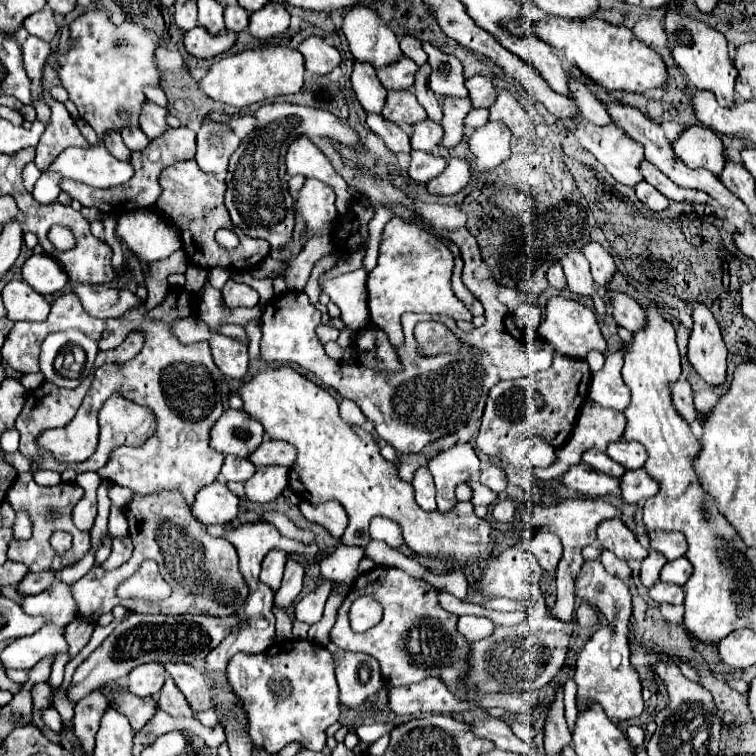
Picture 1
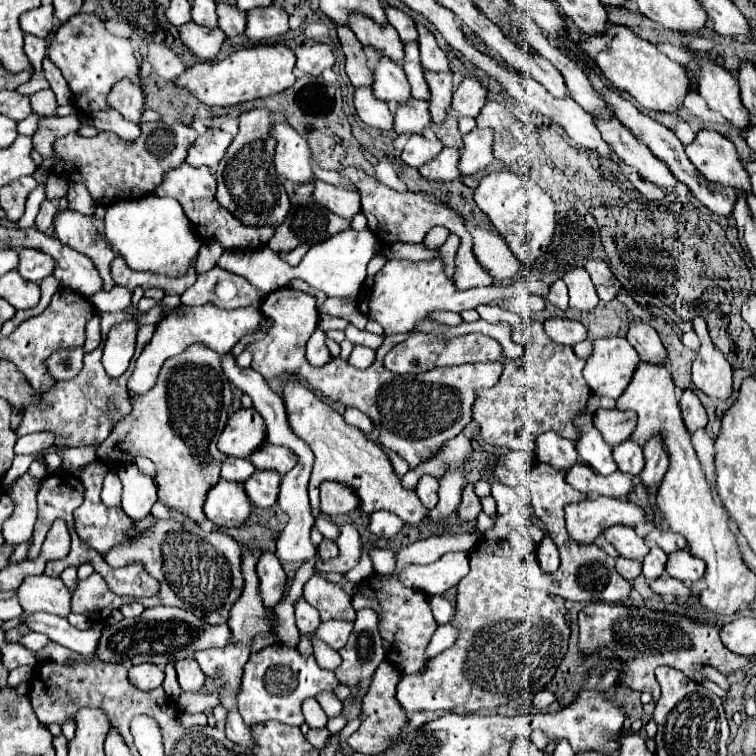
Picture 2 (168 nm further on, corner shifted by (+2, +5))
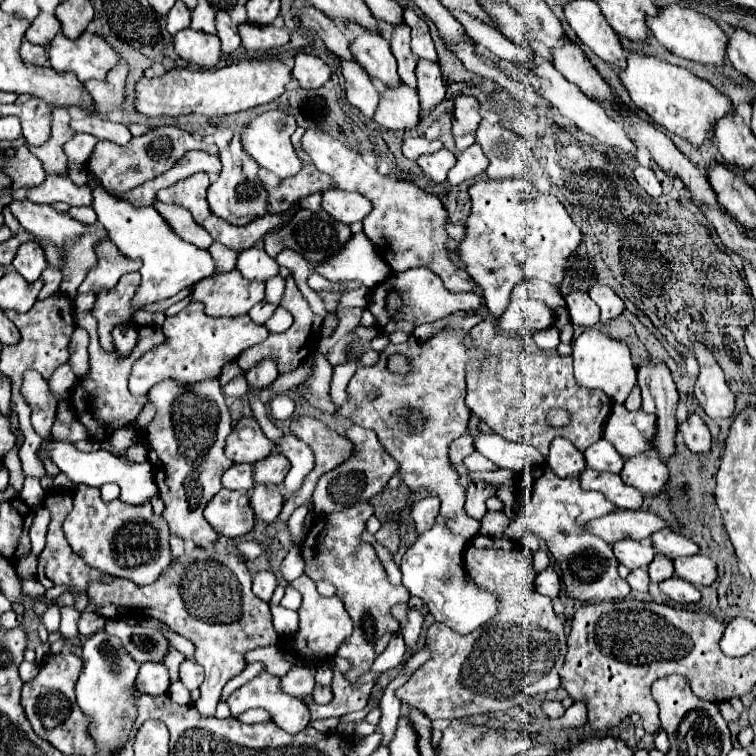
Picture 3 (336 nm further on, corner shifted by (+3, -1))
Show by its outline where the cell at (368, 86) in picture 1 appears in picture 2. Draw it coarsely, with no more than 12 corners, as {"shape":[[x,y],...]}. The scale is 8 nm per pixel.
{"shape":[[337,26],[347,56],[345,72],[355,88],[373,86],[373,70],[349,28]]}

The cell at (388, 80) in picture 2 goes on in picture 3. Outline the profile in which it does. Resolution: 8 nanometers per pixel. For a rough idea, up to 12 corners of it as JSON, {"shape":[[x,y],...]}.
{"shape":[[356,22],[350,52],[378,84],[400,84],[388,40]]}

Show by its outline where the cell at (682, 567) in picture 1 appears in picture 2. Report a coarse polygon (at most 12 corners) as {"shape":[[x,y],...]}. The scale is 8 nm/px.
{"shape":[[687,550],[669,554],[665,572],[689,584],[703,578],[705,562]]}

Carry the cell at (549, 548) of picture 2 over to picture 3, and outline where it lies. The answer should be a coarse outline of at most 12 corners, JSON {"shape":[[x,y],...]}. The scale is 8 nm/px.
{"shape":[[546,568],[536,578],[536,590],[542,596],[560,594],[560,578],[554,568]]}

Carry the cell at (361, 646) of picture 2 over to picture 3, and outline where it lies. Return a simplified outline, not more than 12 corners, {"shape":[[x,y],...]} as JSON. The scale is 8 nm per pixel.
{"shape":[[370,502],[318,516],[300,544],[306,574],[330,580],[354,620],[336,656],[370,670],[398,630],[392,586],[362,542]]}

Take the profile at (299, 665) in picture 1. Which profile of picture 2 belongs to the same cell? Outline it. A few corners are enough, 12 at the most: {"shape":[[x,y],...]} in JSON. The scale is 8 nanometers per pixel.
{"shape":[[269,646],[245,664],[237,706],[249,726],[305,724],[301,704],[335,692],[313,654]]}

